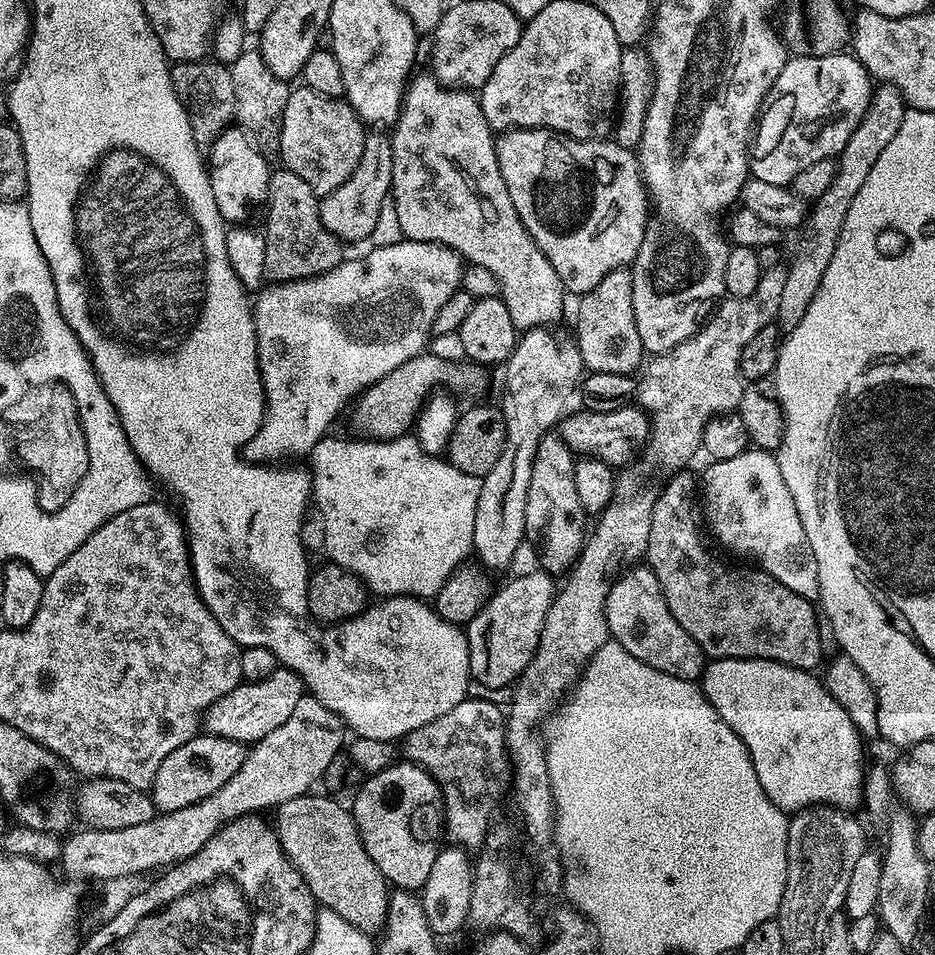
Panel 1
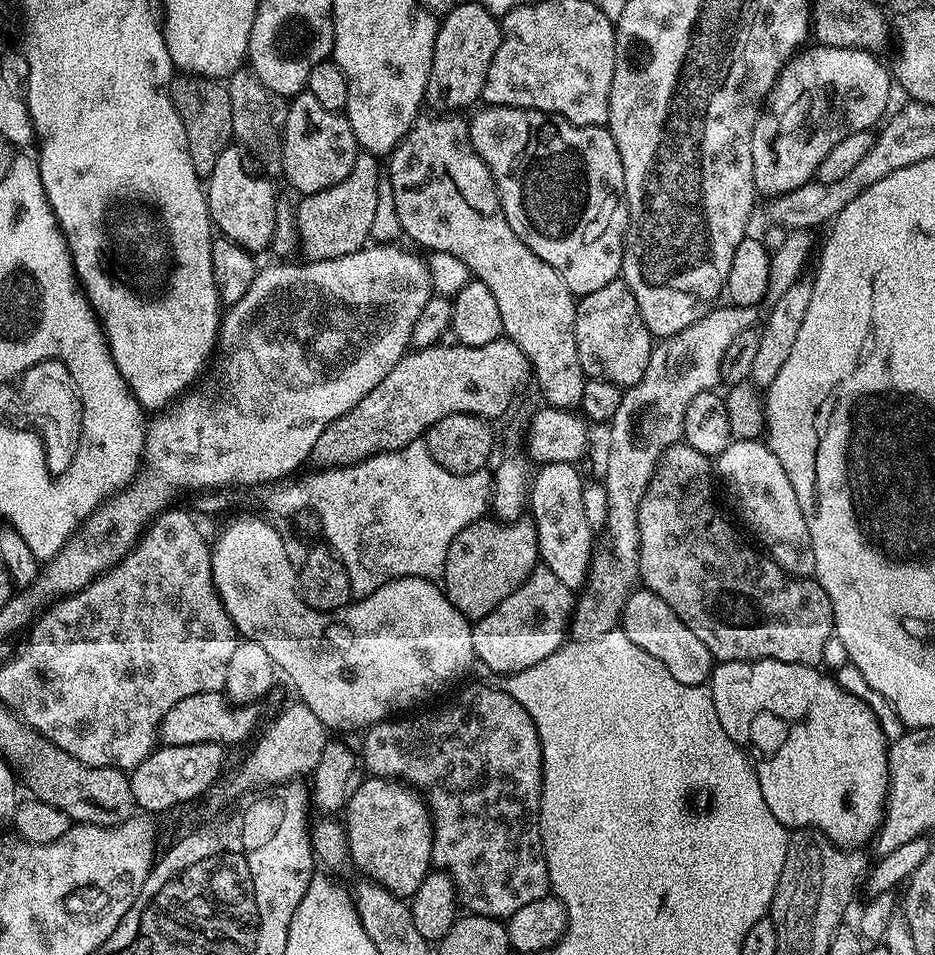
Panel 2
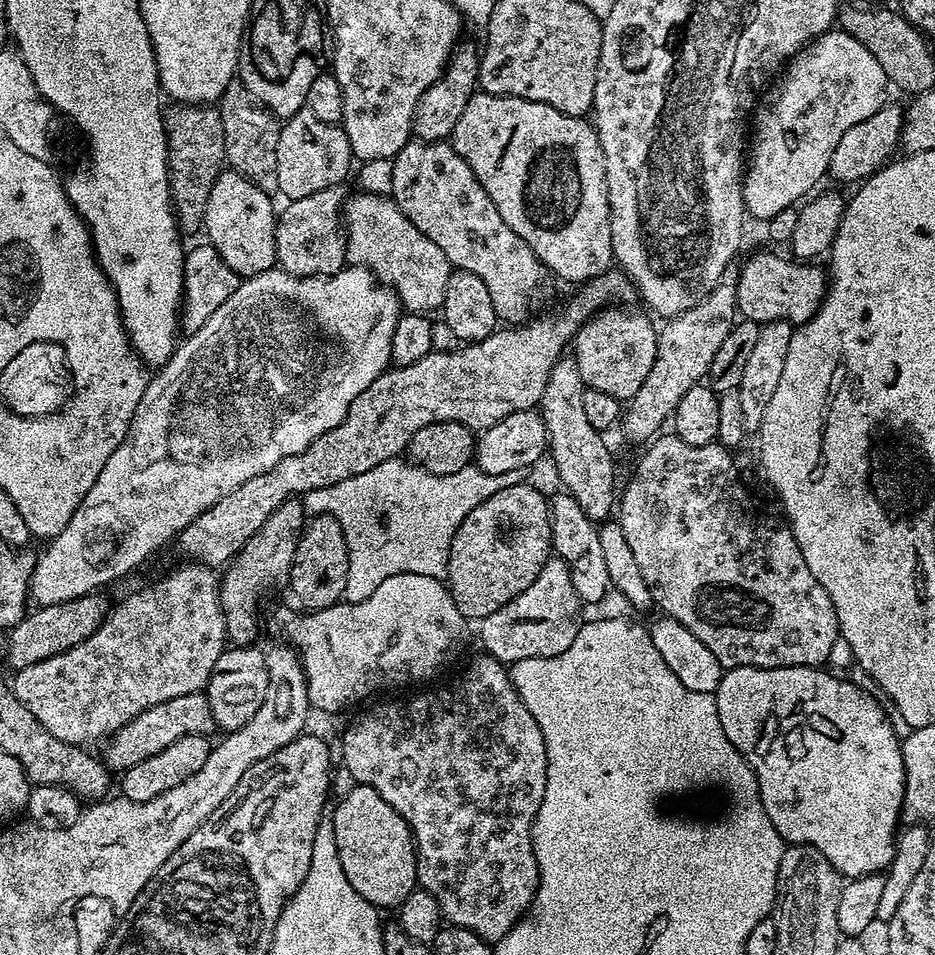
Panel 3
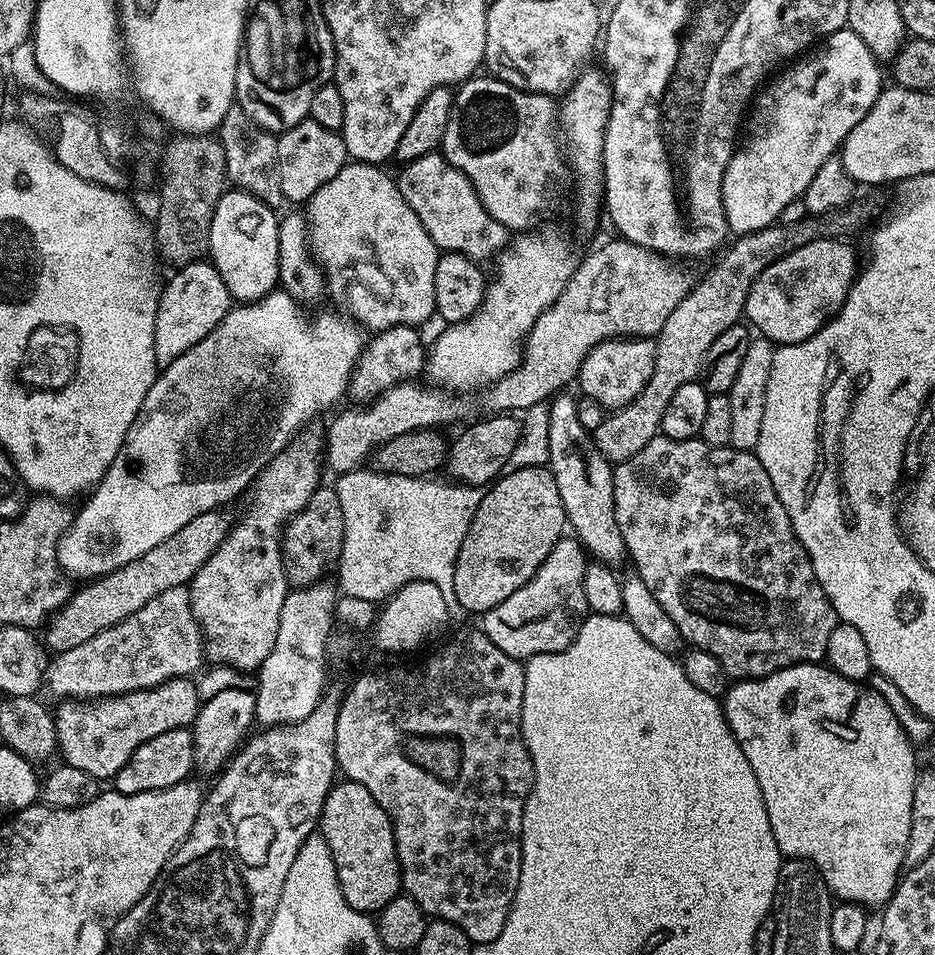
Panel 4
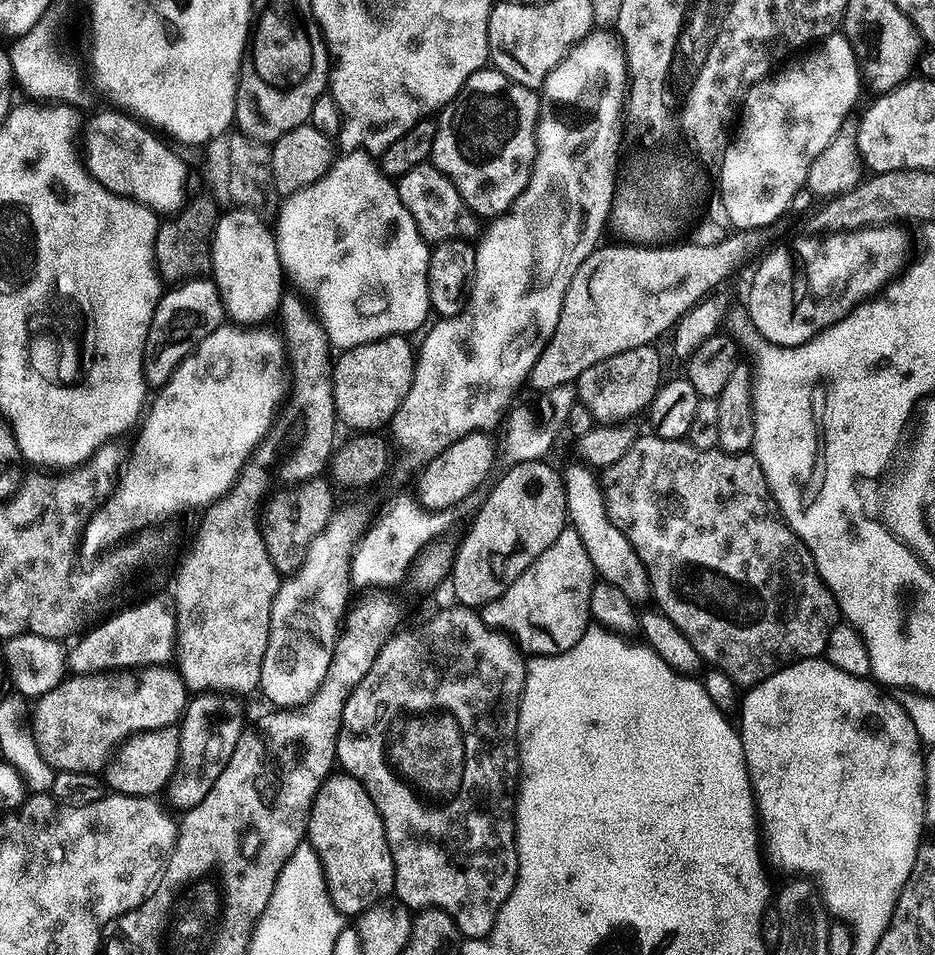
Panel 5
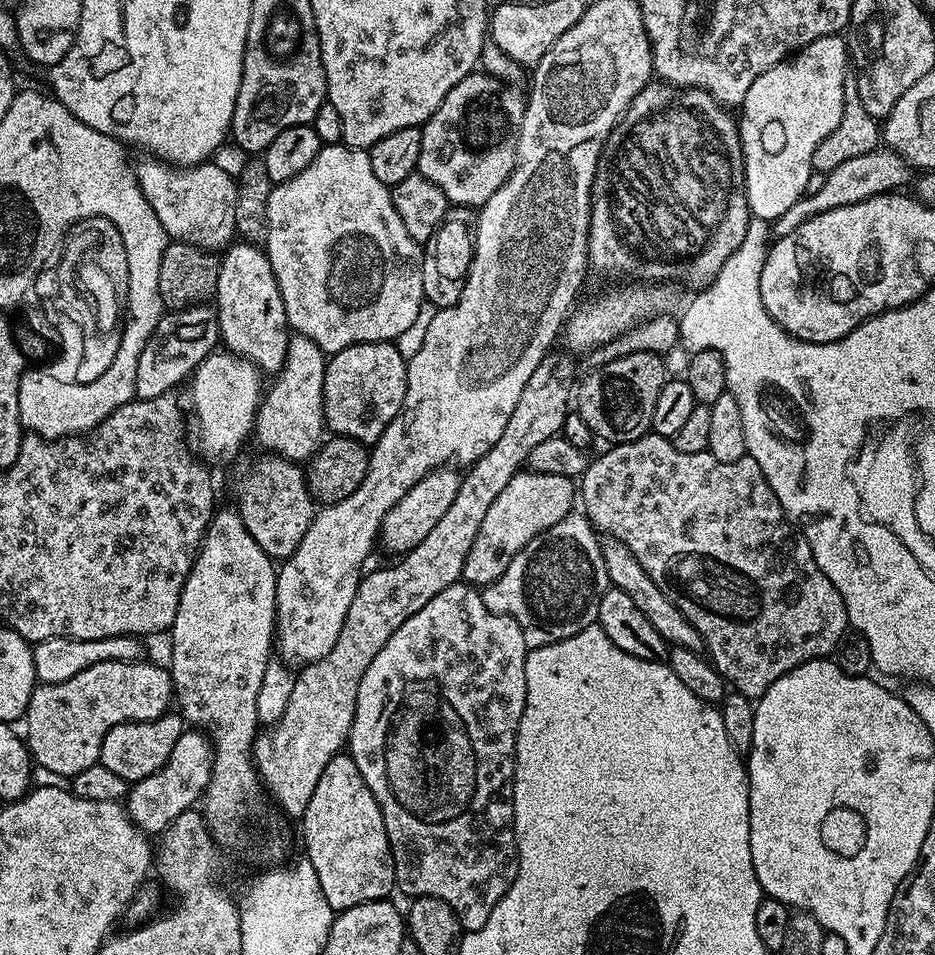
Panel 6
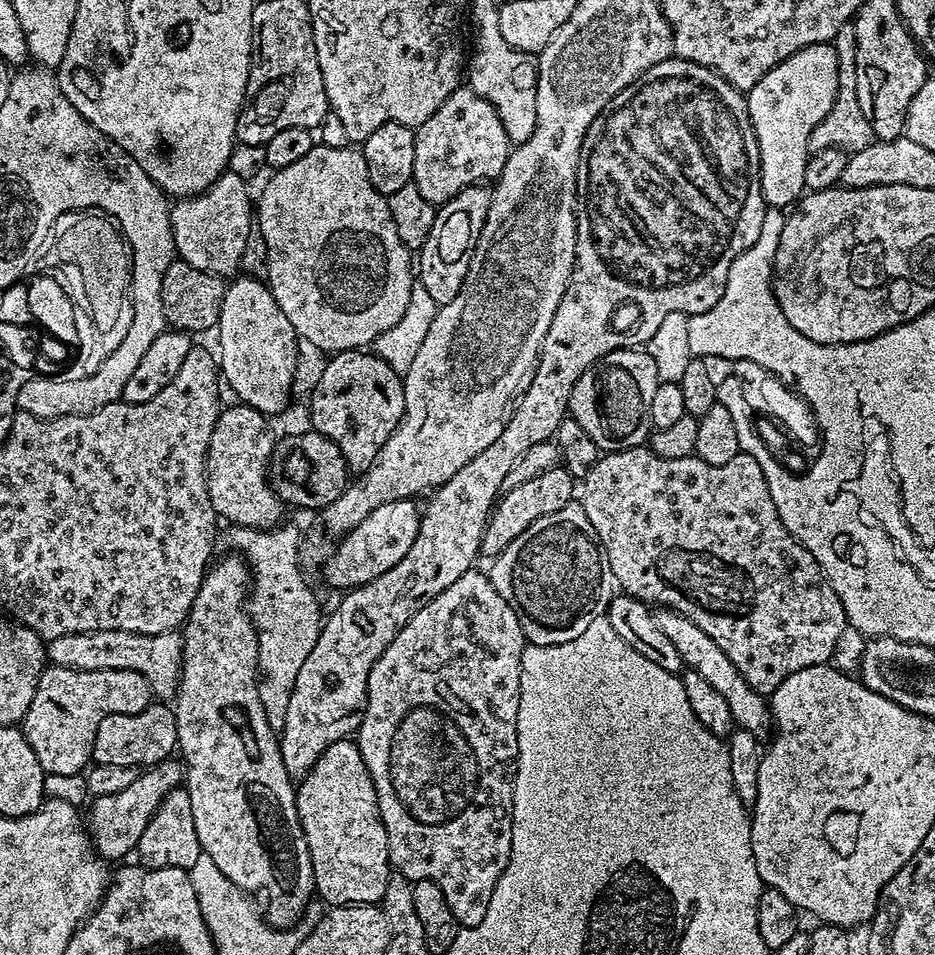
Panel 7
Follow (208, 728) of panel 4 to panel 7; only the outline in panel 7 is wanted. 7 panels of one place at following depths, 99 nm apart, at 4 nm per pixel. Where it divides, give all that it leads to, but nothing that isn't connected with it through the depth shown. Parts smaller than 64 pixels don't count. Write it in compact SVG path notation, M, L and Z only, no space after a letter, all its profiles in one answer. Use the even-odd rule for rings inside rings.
M169 758L160 764L143 769L126 786L126 790L118 790L118 794L106 794L95 797L91 801L92 809L86 812L86 831L96 850L97 857L105 862L120 860L127 852L131 853L136 847L138 838L142 838L142 830L154 818L158 806L164 801L169 792L175 792L185 783L184 765L179 759Z

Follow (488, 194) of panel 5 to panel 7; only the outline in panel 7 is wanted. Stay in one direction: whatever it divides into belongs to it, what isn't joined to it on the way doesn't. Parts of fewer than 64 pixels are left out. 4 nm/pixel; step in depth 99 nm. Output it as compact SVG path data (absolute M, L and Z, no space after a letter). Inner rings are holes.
M467 86L456 88L426 122L415 129L416 141L414 142L414 174L412 183L418 186L418 194L426 198L426 202L437 206L445 204L454 194L466 190L471 184L484 181L495 181L501 174L508 161L510 141L506 130L502 126L502 118L494 110L490 102L478 94L474 94Z

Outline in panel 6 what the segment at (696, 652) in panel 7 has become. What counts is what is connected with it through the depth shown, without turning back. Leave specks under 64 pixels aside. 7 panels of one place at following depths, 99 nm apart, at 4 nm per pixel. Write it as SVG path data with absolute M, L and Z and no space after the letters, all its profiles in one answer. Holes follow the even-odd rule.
M608 538L601 543L600 549L602 562L606 562L609 585L628 595L633 600L634 606L638 606L638 610L646 614L650 626L654 626L654 630L658 630L658 634L662 634L662 638L667 640L669 645L686 646L688 650L695 652L700 652L704 648L704 640L698 634L698 630L694 630L694 626L682 614L682 610L678 610L678 606L674 606L674 602L670 602L670 598L666 598L666 594L658 590L654 578L650 578L650 574L642 570L642 562L638 562L638 558L634 558L634 554L630 554L630 550L622 546L622 542Z

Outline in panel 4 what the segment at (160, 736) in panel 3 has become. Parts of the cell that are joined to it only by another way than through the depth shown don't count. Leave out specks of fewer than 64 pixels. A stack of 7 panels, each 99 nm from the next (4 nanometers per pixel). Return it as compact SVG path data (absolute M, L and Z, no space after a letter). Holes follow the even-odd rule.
M192 678L167 680L153 688L127 692L121 696L105 696L98 700L64 700L60 709L55 709L56 746L61 761L74 770L86 770L98 782L111 781L130 762L130 754L142 746L142 742L150 742L150 738L158 738L158 734L166 734L166 730L188 728L200 709L202 692L196 689L197 681Z

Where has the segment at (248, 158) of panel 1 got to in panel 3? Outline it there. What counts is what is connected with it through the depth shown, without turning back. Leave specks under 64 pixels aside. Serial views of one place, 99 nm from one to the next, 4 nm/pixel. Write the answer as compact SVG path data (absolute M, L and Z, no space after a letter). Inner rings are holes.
M231 170L221 171L220 177L216 179L210 190L210 198L206 202L202 225L203 231L208 231L207 243L212 244L214 250L218 250L222 262L226 262L226 266L230 266L230 270L234 270L241 278L257 276L270 270L276 264L276 218L278 212L275 207L272 209L272 199L273 197L269 193L252 180L247 180L240 172Z

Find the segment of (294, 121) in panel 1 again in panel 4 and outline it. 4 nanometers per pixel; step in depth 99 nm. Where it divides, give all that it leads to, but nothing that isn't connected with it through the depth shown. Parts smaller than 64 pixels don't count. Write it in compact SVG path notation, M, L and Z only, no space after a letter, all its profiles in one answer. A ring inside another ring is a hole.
M303 120L298 122L298 126L279 133L275 173L285 201L293 200L296 203L293 205L303 205L315 192L322 190L322 186L326 186L326 182L330 182L330 178L334 178L349 160L343 135L326 130L326 126L318 126L318 122L313 120Z

